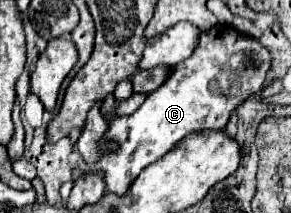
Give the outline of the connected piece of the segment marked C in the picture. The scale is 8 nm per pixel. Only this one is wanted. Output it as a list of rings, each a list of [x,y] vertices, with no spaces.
[[[228,24],[202,32],[192,56],[178,62],[164,84],[150,92],[134,114],[120,116],[110,122],[106,138],[116,140],[118,150],[102,156],[96,164],[80,160],[78,168],[82,172],[102,170],[108,192],[126,194],[130,182],[146,166],[168,154],[188,134],[222,130],[228,124],[230,114],[252,94],[262,90],[268,70],[270,50],[256,38],[246,36]]]

